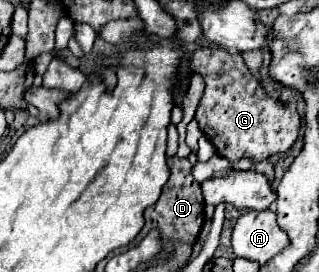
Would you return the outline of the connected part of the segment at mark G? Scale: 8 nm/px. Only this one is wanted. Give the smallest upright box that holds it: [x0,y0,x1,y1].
[189,48,301,164]

